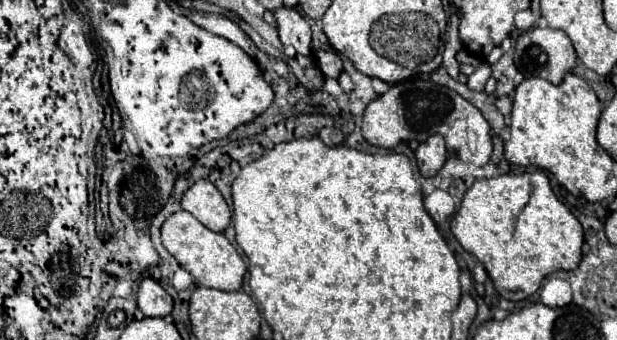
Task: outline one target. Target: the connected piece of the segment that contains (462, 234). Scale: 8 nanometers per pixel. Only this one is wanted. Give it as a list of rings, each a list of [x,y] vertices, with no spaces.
[[[543,170],[525,172],[519,176],[503,174],[495,178],[477,180],[467,190],[459,210],[455,212],[451,220],[451,230],[459,244],[483,262],[485,270],[495,282],[497,292],[509,300],[513,300],[513,292],[525,292],[527,296],[535,294],[547,274],[555,270],[575,270],[583,258],[583,226],[571,214],[571,210],[557,200]]]

